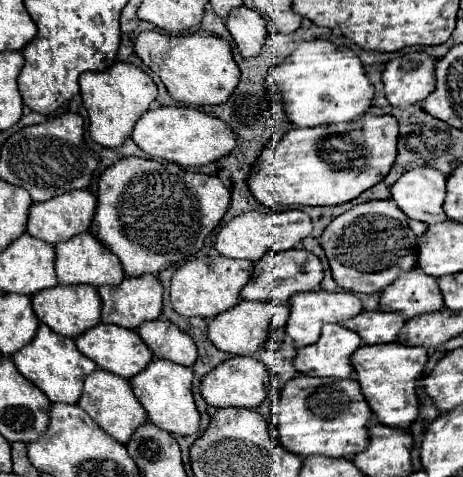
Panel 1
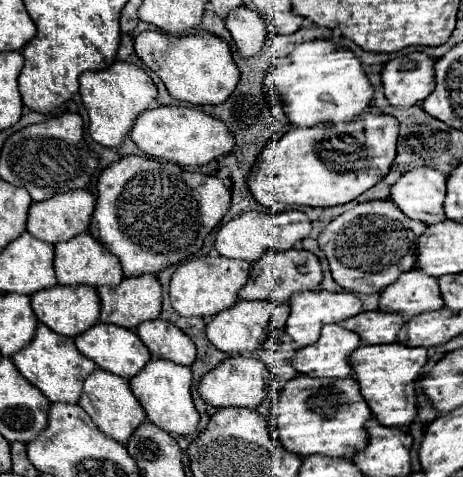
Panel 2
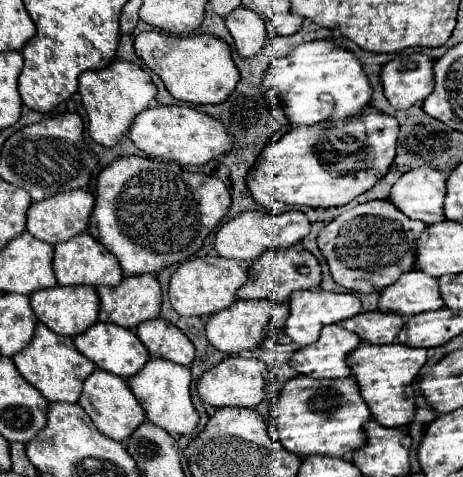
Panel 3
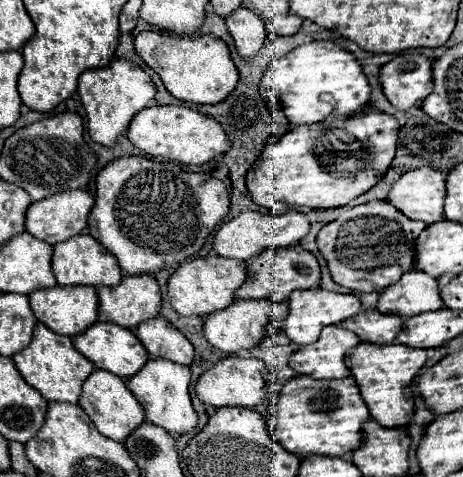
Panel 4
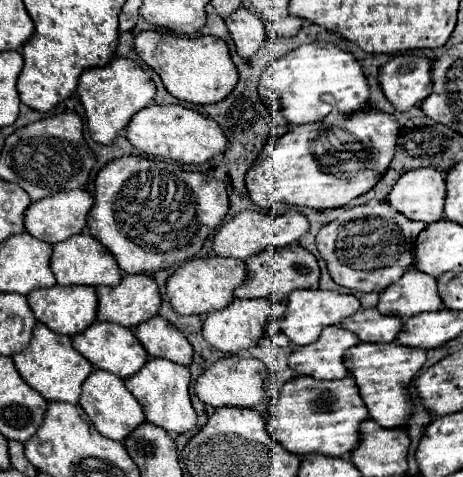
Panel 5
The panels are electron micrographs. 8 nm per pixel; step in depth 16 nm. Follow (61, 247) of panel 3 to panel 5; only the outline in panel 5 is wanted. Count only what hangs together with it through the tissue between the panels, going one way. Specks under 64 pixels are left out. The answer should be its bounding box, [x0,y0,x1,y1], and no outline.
[50,232,122,286]

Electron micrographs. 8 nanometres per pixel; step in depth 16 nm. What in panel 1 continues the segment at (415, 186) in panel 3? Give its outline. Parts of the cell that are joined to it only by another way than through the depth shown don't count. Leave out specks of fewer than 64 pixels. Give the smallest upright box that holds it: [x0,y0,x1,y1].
[390,168,446,224]

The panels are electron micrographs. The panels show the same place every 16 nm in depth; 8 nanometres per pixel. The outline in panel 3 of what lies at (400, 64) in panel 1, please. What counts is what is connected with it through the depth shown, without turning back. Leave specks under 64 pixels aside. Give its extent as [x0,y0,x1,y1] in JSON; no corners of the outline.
[380,54,434,110]

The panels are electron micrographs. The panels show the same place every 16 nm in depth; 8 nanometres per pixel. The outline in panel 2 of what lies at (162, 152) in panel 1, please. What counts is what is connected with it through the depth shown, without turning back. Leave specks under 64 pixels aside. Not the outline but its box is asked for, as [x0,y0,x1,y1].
[130,106,234,166]

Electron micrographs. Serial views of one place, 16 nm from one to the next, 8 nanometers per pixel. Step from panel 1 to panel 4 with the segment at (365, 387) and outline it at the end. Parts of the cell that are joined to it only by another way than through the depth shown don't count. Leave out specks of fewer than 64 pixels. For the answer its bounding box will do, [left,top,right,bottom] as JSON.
[346,342,426,428]

